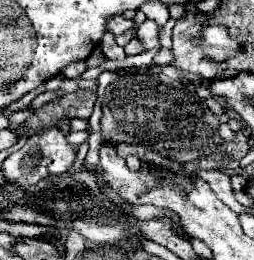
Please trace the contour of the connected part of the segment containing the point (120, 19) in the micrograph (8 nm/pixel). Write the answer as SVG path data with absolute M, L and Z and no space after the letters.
M111 16L109 22L107 22L107 30L113 32L115 36L125 34L127 30L133 30L133 28L135 28L135 22L133 20L127 20L125 16Z

